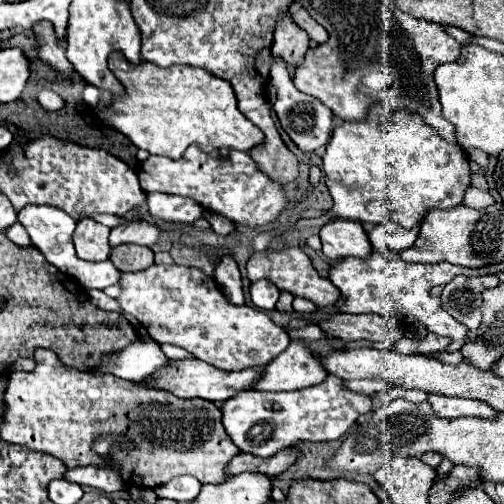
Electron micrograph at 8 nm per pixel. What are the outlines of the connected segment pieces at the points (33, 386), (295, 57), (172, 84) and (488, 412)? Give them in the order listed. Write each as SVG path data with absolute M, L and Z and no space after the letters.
M37 349L35 351L35 363L37 363L35 369L29 371L29 373L15 371L15 373L9 375L9 387L5 391L7 409L3 413L5 423L1 425L1 437L5 441L17 443L17 445L25 445L25 447L29 447L33 451L49 453L49 455L61 459L67 465L67 469L71 469L71 467L77 467L77 465L101 465L103 463L103 457L93 451L93 443L95 443L97 437L115 437L115 439L125 437L125 449L113 449L113 453L109 457L109 463L119 471L119 475L125 481L125 485L139 487L139 489L153 489L153 487L165 485L173 477L181 477L181 475L195 475L203 483L221 483L221 481L229 479L229 473L227 473L225 467L239 453L239 447L231 441L231 437L227 437L227 431L223 429L223 423L221 423L221 409L213 401L207 401L207 399L179 399L179 397L173 397L173 393L155 389L155 401L153 403L133 403L133 401L127 401L127 379L119 379L119 377L113 377L113 375L95 375L95 373L89 373L89 371L79 371L79 369L73 369L73 367L65 367L59 361L59 357L53 351L49 351L49 349Z
M291 11L283 13L275 27L273 53L279 53L279 57L287 61L289 71L293 71L293 67L301 63L307 49L309 49L307 33L297 23L293 23Z
M113 51L109 55L109 69L123 85L123 93L113 97L97 115L101 121L129 137L135 147L145 149L151 155L179 159L191 143L201 145L207 153L219 147L221 155L227 155L227 149L251 151L251 147L263 141L263 131L237 109L231 85L219 77L211 77L199 67L159 67L147 61L131 65L121 51Z
M429 395L429 405L439 417L479 417L479 419L495 419L499 413L483 401L475 399L455 399L445 395Z

